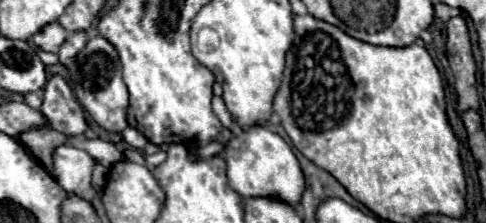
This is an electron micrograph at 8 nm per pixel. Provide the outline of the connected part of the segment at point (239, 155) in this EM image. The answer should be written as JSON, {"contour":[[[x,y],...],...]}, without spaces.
{"contour":[[[254,125],[248,131],[242,131],[240,135],[232,137],[224,149],[224,155],[228,163],[228,183],[242,197],[274,195],[274,199],[282,199],[292,207],[300,203],[302,193],[306,189],[306,179],[296,155],[280,135],[272,133],[266,127]]]}

